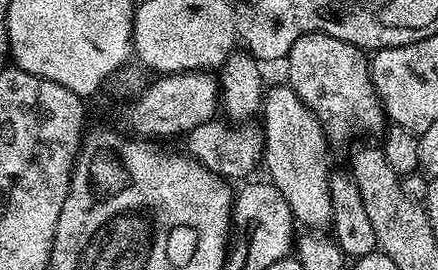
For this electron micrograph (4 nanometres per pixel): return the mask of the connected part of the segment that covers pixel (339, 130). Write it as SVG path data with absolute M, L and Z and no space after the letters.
M303 34L294 40L286 65L287 85L323 122L329 139L348 138L359 126L379 131L385 125L386 115L372 83L369 59L354 44L325 34Z

